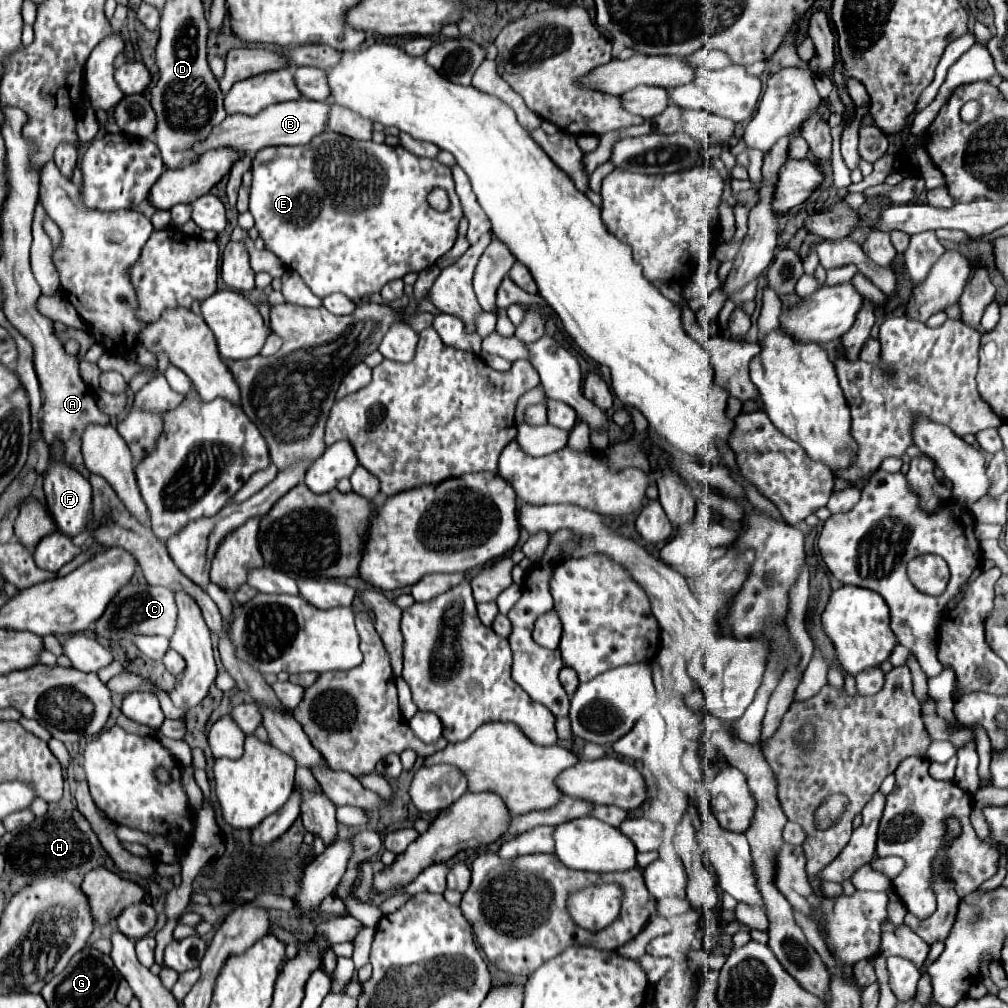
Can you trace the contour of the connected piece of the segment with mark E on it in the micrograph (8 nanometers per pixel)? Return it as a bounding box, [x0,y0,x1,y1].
[249,131,463,301]

